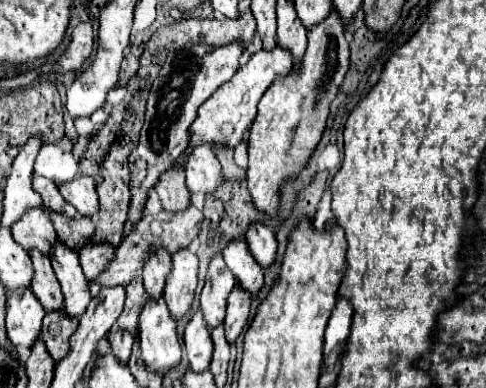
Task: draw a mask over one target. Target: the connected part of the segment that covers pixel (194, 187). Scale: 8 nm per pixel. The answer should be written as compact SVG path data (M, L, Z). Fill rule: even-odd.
M200 145L192 151L186 167L186 185L192 193L214 195L214 191L224 183L222 165L208 145Z

